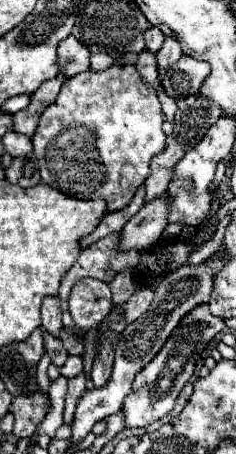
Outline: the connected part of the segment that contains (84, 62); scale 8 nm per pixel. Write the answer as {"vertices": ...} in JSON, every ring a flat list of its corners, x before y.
{"vertices":[[70,35,64,41,60,41,58,57,60,57,60,71,64,71,66,77,74,77,88,69,90,51]]}

